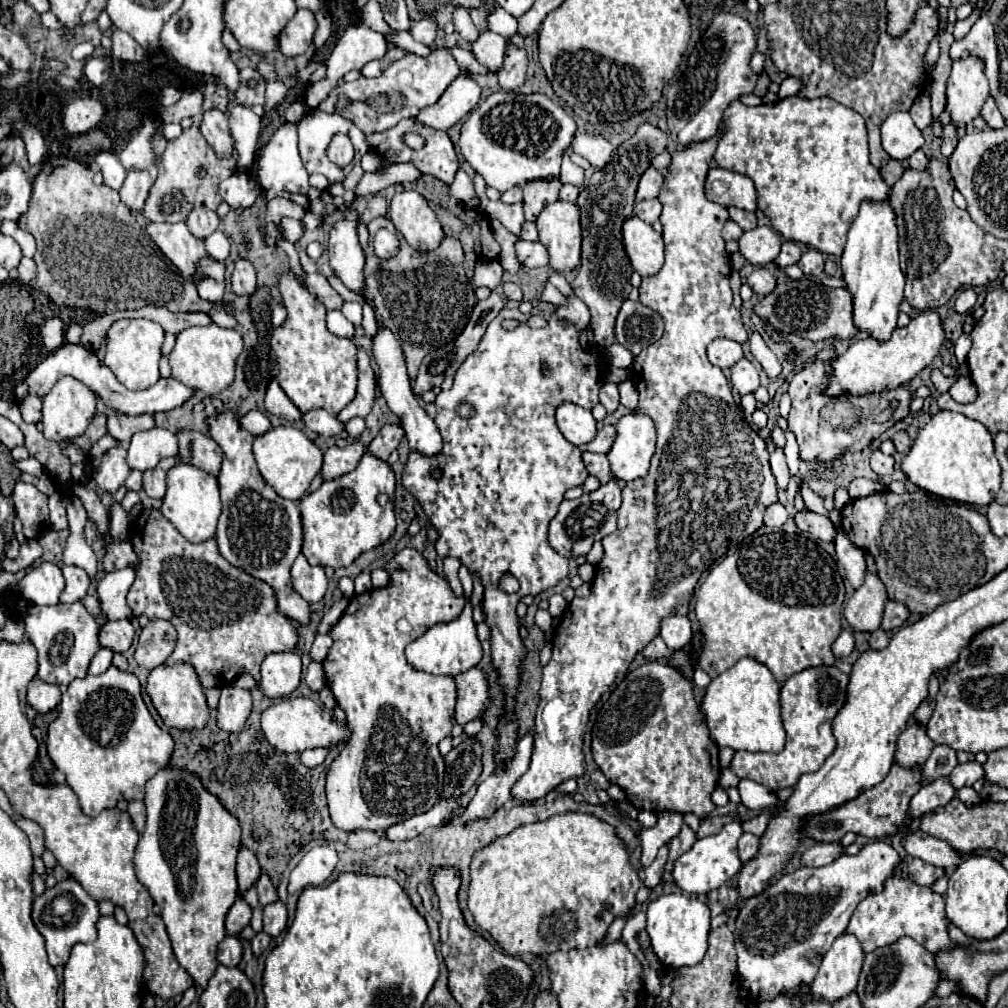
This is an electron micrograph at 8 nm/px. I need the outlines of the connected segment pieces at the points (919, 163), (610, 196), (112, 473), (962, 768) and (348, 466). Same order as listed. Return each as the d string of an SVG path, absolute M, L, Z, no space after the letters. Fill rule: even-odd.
M917 150L917 152L913 152L913 154L909 156L909 166L911 166L913 170L925 170L927 164L929 164L929 158L927 158L921 150Z
M641 124L633 138L623 142L603 170L597 170L589 184L583 186L577 198L577 208L581 212L581 230L583 230L583 250L577 278L573 282L575 296L581 298L591 312L591 328L595 332L595 346L609 348L615 342L615 318L621 304L631 292L631 274L633 266L623 248L621 226L627 218L633 216L633 202L637 182L641 172L649 168L653 156L663 152L667 146L667 134L651 124Z
M115 446L105 452L99 460L93 460L93 480L101 490L113 494L125 484L131 472L125 460L125 452L127 450L123 446Z
M973 760L973 762L957 764L949 776L949 782L955 790L959 790L963 786L973 786L979 778L983 778L983 766Z
M359 440L349 442L345 448L337 448L337 446L327 448L325 458L323 458L321 478L333 480L333 478L339 478L343 474L353 472L365 452L367 452L367 448Z

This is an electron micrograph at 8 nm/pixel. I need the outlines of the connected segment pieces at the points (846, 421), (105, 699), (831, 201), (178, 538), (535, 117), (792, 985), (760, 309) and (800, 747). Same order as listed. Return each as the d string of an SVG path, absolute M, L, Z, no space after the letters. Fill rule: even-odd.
M815 360L805 364L799 372L795 372L791 384L789 384L789 396L793 400L791 412L787 418L789 430L795 434L799 444L799 456L803 460L819 460L819 462L833 462L841 452L857 452L863 448L869 448L871 440L881 436L887 428L897 424L909 414L909 406L913 400L913 392L907 388L907 384L901 384L893 390L877 392L877 394L841 394L841 396L827 396L827 376L831 374L831 362L833 360ZM889 400L899 400L899 406L893 414L893 418L885 424L877 424L875 418L881 414Z
M109 666L107 672L83 680L73 680L63 694L59 704L59 716L49 726L47 752L55 766L67 776L67 784L79 798L81 810L85 816L97 816L105 808L115 808L119 800L143 800L145 782L153 778L159 770L167 768L173 754L173 738L169 732L163 732L153 716L149 714L143 696L139 678L131 672L123 672L117 666Z
M789 96L773 104L745 106L743 102L731 102L723 112L723 134L717 142L715 160L721 168L747 174L757 190L757 208L771 220L773 228L793 242L815 246L819 252L841 256L845 248L847 232L859 212L865 196L883 200L889 194L889 186L879 176L879 170L869 162L867 128L865 120L853 108L847 108L831 98L805 100Z
M147 508L131 524L129 540L141 558L135 582L129 590L133 616L145 614L149 620L169 620L177 630L177 644L167 658L167 666L187 662L197 670L203 688L229 686L243 672L259 680L259 666L265 654L289 652L297 646L293 620L277 612L275 590L231 566L217 550L215 538L193 544L161 516L157 508Z
M495 92L487 96L479 106L469 114L461 126L459 148L465 160L485 178L487 186L497 188L499 192L509 190L513 184L525 186L529 180L541 176L559 176L563 150L571 146L575 136L575 120L565 112L563 106L549 100L545 94L515 94L515 92Z
M875 840L871 844L865 844L855 856L843 854L827 866L799 868L793 874L785 874L761 894L741 902L739 916L735 918L735 948L737 948L741 984L747 986L751 996L755 996L757 1000L771 1000L773 996L777 996L777 992L785 992L785 990L797 992L801 982L811 984L821 964L823 954L829 950L833 940L841 932L845 932L857 904L869 894L881 892L885 880L895 874L895 868L901 862L903 862L901 854L889 842ZM811 876L817 876L821 880L821 890L817 894L809 894L809 890L805 888L805 882Z
M785 280L775 286L761 302L755 304L755 314L767 320L779 332L793 332L807 340L853 338L859 328L853 324L853 298L847 288L829 288L813 280Z
M835 666L807 668L793 674L781 688L781 714L787 730L785 748L779 754L745 754L745 750L737 750L729 770L739 778L749 778L763 784L771 792L779 792L783 788L795 786L803 774L821 768L821 764L833 754L837 746L831 732L831 720L841 710L841 704L845 704L847 684L849 676L839 672Z

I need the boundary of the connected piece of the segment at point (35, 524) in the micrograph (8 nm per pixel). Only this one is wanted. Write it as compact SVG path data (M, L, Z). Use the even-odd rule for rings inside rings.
M19 480L15 484L15 490L13 490L11 498L15 502L17 516L23 522L27 538L45 536L51 530L47 496L43 492L39 492L33 484L25 484L25 482Z

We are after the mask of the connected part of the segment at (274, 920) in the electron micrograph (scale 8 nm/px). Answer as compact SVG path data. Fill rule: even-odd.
M281 900L263 908L263 932L277 938L287 928L287 908Z

